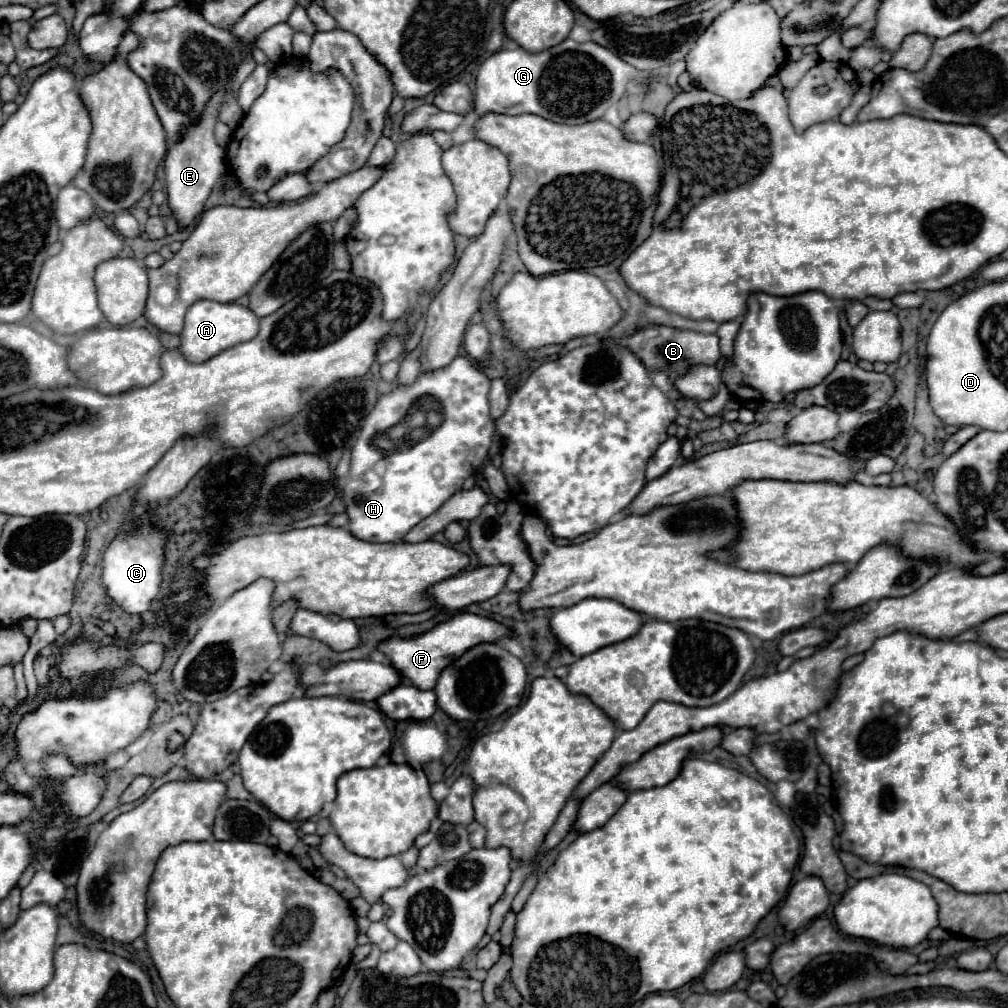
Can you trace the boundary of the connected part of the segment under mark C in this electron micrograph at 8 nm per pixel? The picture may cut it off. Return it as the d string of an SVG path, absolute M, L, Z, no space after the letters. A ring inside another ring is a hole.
M140 526L132 532L118 534L104 552L102 582L106 594L130 614L140 614L148 610L152 600L156 600L160 594L164 540L164 534L154 530L152 526Z

